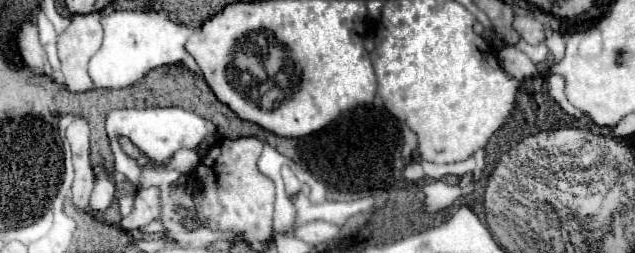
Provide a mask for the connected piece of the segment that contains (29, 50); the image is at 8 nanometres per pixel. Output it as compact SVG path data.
M21 23L19 25L19 31L17 31L17 45L19 45L19 51L21 51L21 57L25 59L25 63L35 71L35 73L41 73L41 75L55 75L45 59L45 53L43 53L43 47L39 43L39 35L37 35L37 27L35 23Z

